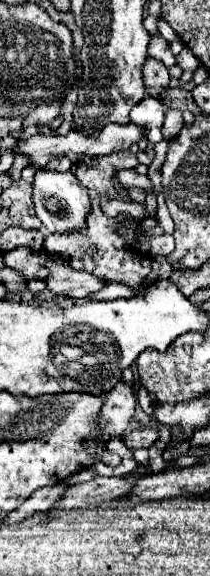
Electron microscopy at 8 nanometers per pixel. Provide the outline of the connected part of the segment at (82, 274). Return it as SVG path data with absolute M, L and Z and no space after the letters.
M49 265L49 277L47 287L49 291L53 291L55 295L67 295L73 299L81 299L81 301L89 301L89 295L95 291L101 291L107 281L97 279L95 275L87 273L87 271L77 271L73 267L65 267L65 265Z

